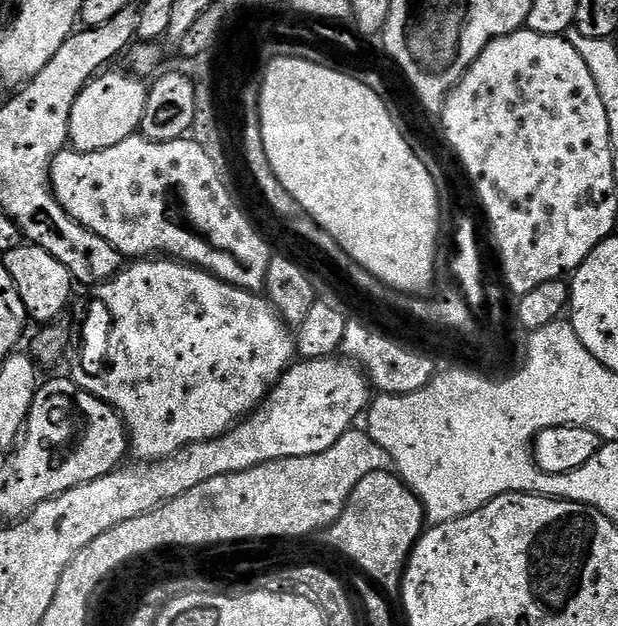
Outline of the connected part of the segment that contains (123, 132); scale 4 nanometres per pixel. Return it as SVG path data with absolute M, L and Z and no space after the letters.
M101 72L82 88L74 108L70 108L68 140L71 149L78 152L98 152L102 148L114 148L130 135L137 133L142 124L142 112L146 112L148 86L131 73L108 74Z

